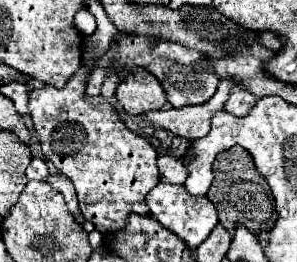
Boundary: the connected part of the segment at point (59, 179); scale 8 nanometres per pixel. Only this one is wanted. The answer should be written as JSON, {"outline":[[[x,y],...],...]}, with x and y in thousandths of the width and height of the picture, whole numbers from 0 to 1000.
{"outline":[[[172,668],[172,683],[158,683],[158,698],[172,698],[185,721],[199,721],[212,737],[212,752],[219,752],[219,767],[232,782],[232,805],[259,828],[266,821],[266,790],[259,790],[259,744],[246,729],[246,698],[212,668]]]}

